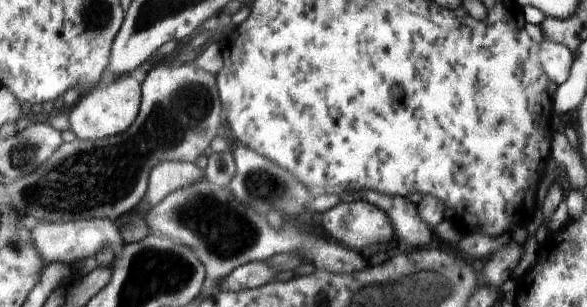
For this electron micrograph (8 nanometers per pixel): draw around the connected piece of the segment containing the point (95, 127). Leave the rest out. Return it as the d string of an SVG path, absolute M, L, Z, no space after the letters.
M130 75L120 78L120 80L114 79L105 87L94 88L79 97L76 103L72 105L70 114L68 114L69 129L74 132L78 139L83 141L93 141L122 134L136 120L141 100L142 88L138 80Z

